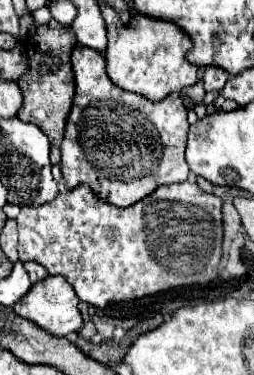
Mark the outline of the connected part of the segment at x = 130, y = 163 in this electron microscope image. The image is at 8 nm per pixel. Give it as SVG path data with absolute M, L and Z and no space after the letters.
M76 45L72 51L72 69L76 77L76 93L72 111L66 121L66 135L62 141L62 175L68 189L74 189L80 183L92 185L92 189L116 207L130 207L140 199L154 193L160 185L182 183L186 181L190 169L184 161L186 149L186 107L178 93L170 93L166 99L152 103L142 95L122 91L106 75L104 57L84 45Z

